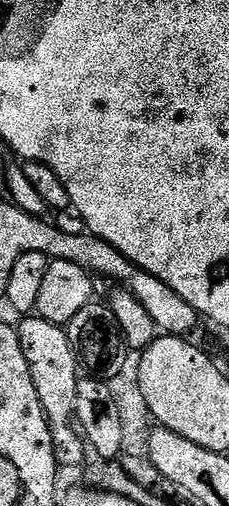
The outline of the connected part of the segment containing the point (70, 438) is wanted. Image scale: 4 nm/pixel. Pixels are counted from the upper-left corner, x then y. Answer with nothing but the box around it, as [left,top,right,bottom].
[16,316,88,467]

